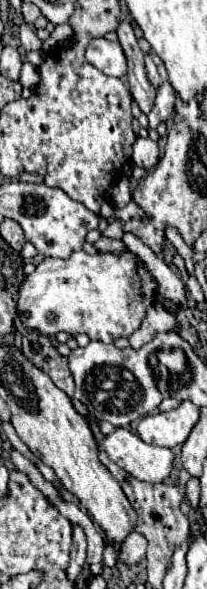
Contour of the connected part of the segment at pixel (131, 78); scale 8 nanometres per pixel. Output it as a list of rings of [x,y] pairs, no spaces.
[[[122,21],[118,27],[118,39],[124,49],[124,55],[128,59],[128,89],[138,103],[140,111],[148,115],[152,111],[154,99],[156,99],[156,89],[146,77],[146,67],[144,67],[144,53],[138,47],[138,41],[134,37],[132,25],[128,21]]]

